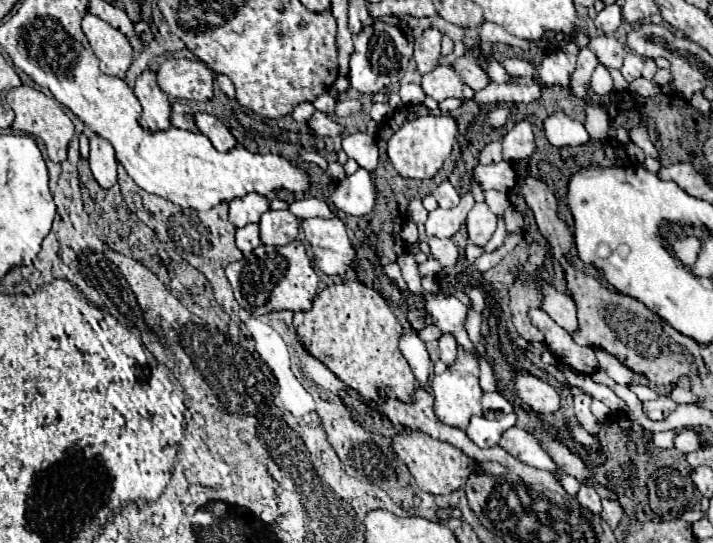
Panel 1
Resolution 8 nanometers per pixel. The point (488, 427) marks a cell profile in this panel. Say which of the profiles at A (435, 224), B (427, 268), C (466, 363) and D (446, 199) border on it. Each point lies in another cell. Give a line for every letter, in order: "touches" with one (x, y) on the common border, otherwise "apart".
A: apart
B: apart
C: touches (470, 419)
D: apart

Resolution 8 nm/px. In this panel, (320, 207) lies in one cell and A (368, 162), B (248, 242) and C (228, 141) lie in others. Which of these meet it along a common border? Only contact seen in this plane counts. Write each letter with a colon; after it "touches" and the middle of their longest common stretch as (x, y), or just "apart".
A: apart
B: apart
C: apart

